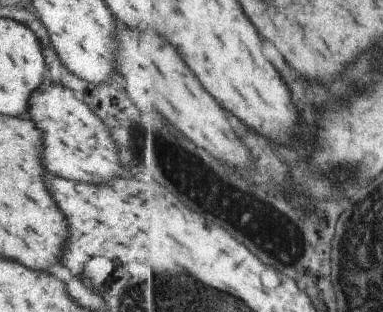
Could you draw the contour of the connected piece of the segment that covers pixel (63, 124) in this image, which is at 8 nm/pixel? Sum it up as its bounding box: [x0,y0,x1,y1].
[28,80,132,185]

